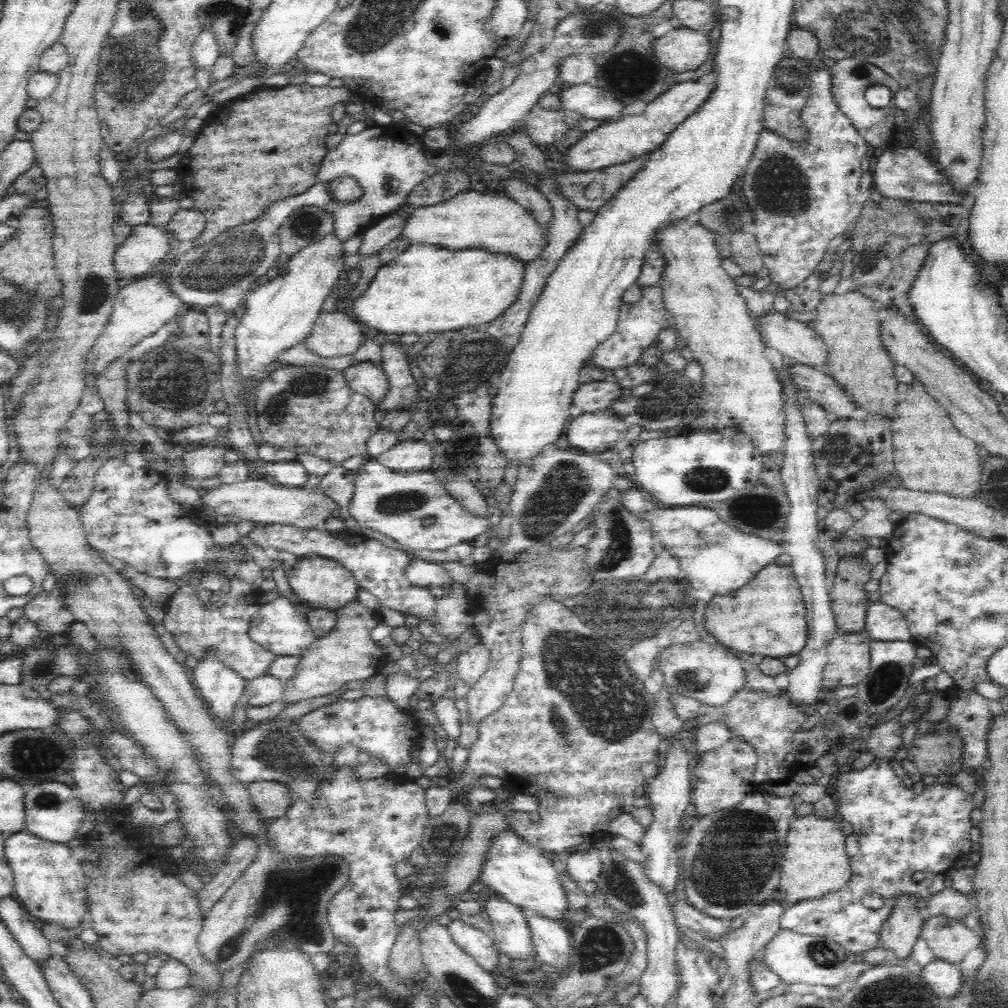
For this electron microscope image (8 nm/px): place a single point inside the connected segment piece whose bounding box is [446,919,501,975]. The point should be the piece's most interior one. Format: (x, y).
(475, 943)

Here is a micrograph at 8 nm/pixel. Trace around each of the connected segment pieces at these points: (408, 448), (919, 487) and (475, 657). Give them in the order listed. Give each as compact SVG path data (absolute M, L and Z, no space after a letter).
M403 437L390 450L382 452L376 460L396 473L429 471L433 462L433 449L423 439L416 442L413 438Z
M914 379L905 395L896 403L890 418L894 466L904 487L926 493L944 493L955 497L978 495L981 487L983 464L978 456L978 446L964 438L953 425L947 410Z
M481 642L461 653L457 660L455 679L460 679L472 688L486 671L489 664L489 650Z

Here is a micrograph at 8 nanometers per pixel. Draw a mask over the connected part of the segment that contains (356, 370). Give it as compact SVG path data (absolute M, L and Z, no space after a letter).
M358 362L343 372L348 387L378 404L388 394L388 380L382 368L370 362Z

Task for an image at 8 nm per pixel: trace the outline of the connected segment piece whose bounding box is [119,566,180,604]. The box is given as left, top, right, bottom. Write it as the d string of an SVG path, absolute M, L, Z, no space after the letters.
M131 566L122 568L119 573L128 578L131 587L140 588L144 592L147 602L159 601L161 604L165 603L180 585L180 582L177 581L142 574Z

